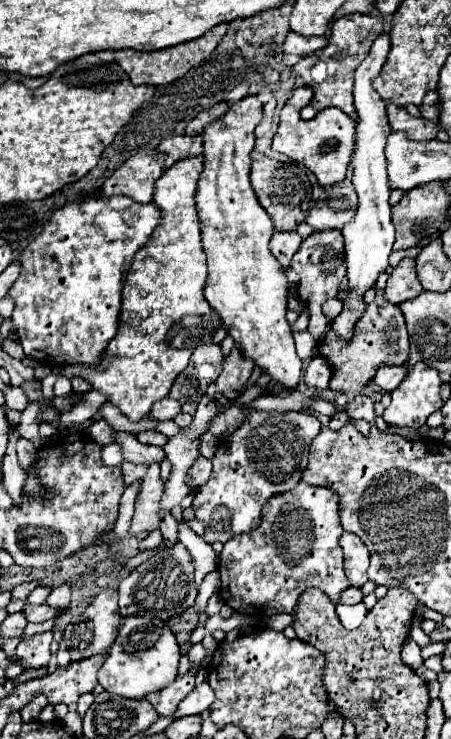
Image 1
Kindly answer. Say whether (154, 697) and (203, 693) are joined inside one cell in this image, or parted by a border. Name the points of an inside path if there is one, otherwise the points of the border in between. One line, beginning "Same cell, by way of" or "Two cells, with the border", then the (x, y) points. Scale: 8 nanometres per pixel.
Two cells, with the border (173, 717), (181, 700), (184, 700), (195, 687), (193, 673)

